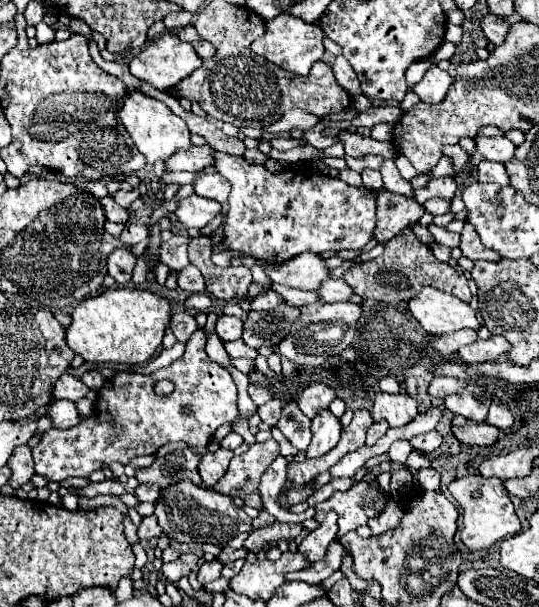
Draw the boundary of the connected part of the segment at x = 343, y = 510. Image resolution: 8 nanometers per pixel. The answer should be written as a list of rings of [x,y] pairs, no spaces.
[[[377,481],[373,483],[357,483],[349,491],[335,491],[331,499],[315,505],[315,521],[321,523],[329,511],[335,511],[339,515],[339,533],[337,539],[341,539],[345,533],[361,527],[367,523],[367,519],[379,515],[385,507],[387,495],[379,489]]]

